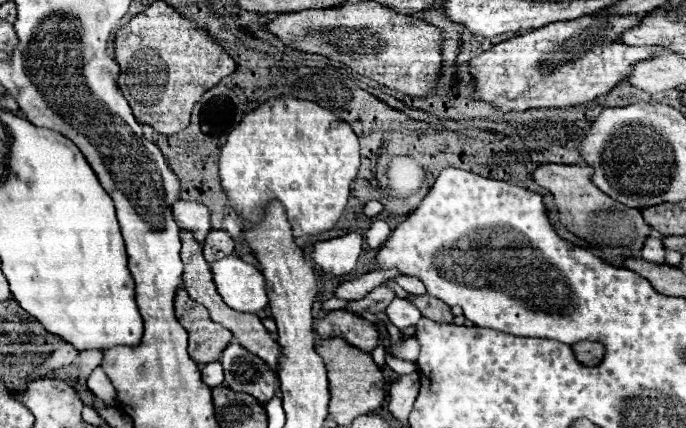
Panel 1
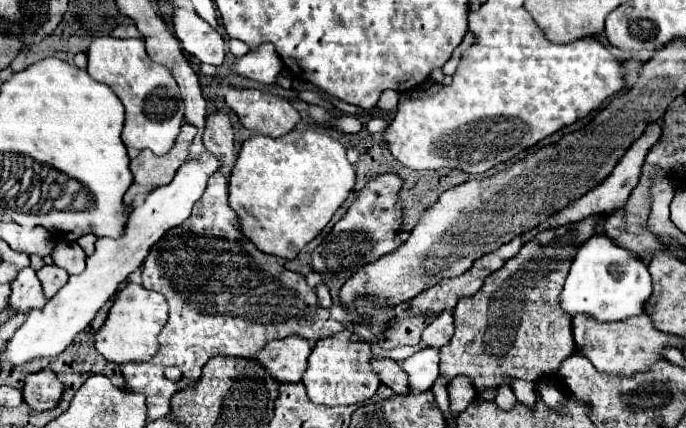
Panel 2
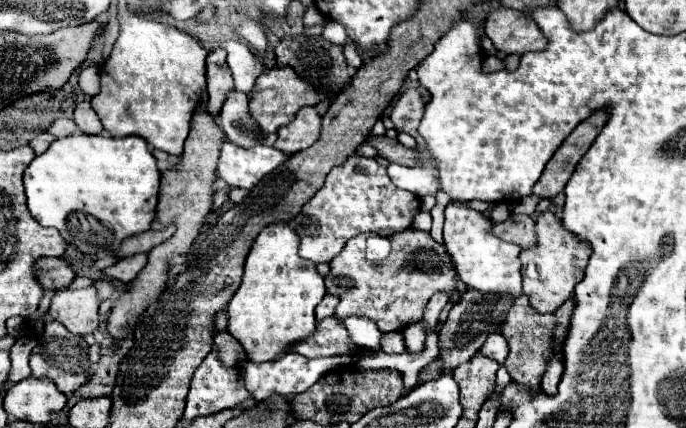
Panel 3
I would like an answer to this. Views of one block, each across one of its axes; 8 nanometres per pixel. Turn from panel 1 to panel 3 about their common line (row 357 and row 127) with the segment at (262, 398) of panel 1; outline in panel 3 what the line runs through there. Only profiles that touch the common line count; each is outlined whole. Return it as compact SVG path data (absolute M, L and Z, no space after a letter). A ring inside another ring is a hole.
M232 90L226 94L226 100L222 104L222 110L216 122L224 130L226 140L238 146L250 148L264 140L264 136L260 134L260 128L248 114L248 96L240 94L238 90Z

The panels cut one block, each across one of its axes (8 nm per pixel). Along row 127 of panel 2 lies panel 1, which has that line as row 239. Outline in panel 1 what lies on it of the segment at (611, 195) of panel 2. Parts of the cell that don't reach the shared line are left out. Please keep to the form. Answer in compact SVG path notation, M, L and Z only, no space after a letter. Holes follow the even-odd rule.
M648 238L644 248L642 248L642 258L646 258L648 262L654 264L664 264L666 260L666 250L662 248L662 240L660 238Z

